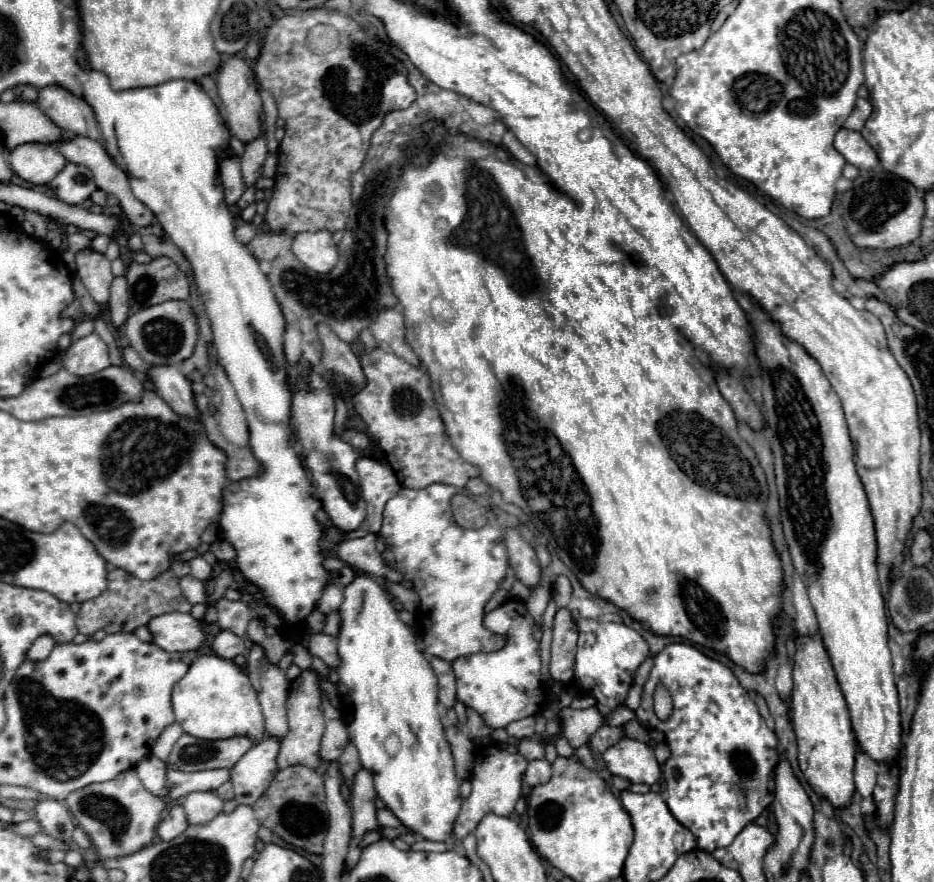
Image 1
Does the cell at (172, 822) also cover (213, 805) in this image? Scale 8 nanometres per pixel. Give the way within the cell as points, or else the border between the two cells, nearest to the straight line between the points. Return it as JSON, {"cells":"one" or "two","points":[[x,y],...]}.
{"cells":"two","points":[[180,802],[183,806],[183,809],[185,810],[188,826]]}

